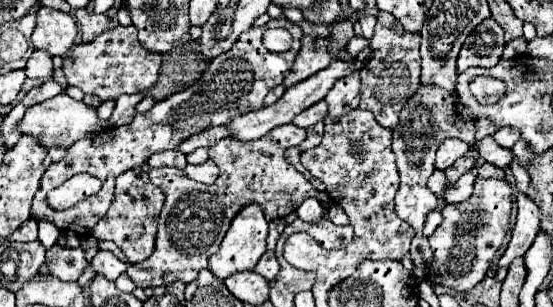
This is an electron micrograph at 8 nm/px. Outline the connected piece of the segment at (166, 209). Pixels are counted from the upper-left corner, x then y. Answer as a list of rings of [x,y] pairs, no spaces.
[[[289,123],[269,131],[257,141],[237,141],[221,139],[209,147],[209,157],[219,167],[219,177],[213,185],[203,185],[189,179],[177,167],[151,167],[151,181],[165,193],[165,205],[159,215],[157,245],[149,259],[133,263],[127,267],[127,275],[141,289],[169,285],[173,281],[191,283],[199,277],[199,271],[205,269],[209,257],[219,251],[219,245],[231,225],[231,219],[239,213],[243,205],[255,201],[261,205],[267,221],[283,219],[295,211],[303,199],[319,197],[319,191],[283,159],[283,153],[289,147],[301,145],[305,139],[305,129]]]

